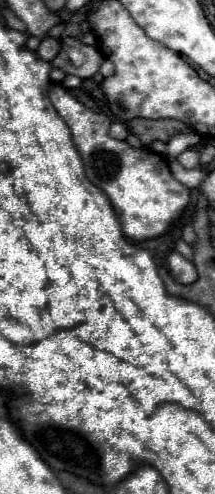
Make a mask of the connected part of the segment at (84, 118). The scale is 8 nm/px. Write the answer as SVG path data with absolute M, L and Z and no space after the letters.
M53 82L49 86L49 100L53 102L59 116L67 122L73 134L73 142L81 154L85 176L91 184L99 186L107 198L111 200L123 234L131 240L147 240L161 236L169 230L171 222L185 210L189 204L191 190L177 182L167 166L167 160L151 150L135 150L123 140L115 140L109 136L111 120L103 112L87 110L81 102L77 102L63 84Z

